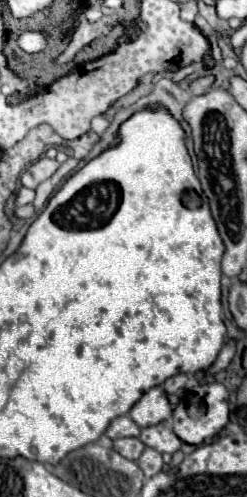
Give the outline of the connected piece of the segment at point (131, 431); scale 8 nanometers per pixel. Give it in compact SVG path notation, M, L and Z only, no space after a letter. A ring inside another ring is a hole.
M127 415L113 419L109 423L107 431L105 431L105 435L111 437L111 439L117 439L117 437L139 437L139 433L141 433L141 429Z

